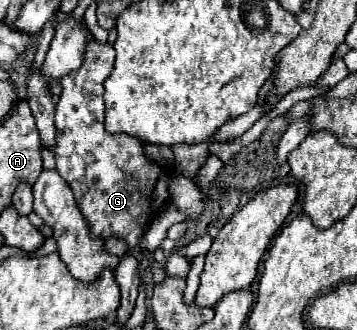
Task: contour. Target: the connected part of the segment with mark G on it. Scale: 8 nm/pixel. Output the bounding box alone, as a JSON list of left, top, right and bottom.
[52,40,168,248]

